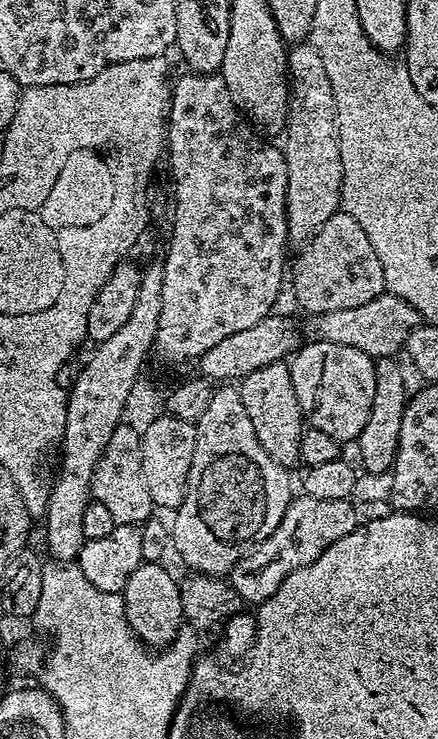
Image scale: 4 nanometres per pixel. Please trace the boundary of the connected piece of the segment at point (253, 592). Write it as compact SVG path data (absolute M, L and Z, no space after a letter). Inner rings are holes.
M297 495L288 503L286 514L282 514L282 522L278 522L274 534L247 552L232 567L232 589L242 597L245 605L264 604L276 593L278 586L282 586L282 582L294 574L294 570L310 566L310 562L314 562L314 558L318 558L331 544L338 542L338 538L350 534L358 527L355 507L357 505L351 499L322 502L318 498Z

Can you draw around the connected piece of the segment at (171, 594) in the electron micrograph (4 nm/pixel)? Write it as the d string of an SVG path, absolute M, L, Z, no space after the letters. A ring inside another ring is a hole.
M145 562L130 574L130 582L126 582L123 590L124 617L130 630L149 649L167 648L178 634L184 623L182 614L182 598L177 577L172 577L160 562Z

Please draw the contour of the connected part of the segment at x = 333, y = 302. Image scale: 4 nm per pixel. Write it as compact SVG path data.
M344 211L335 212L322 227L303 245L296 265L290 268L290 288L296 295L296 300L305 308L308 314L326 311L349 309L370 302L370 298L378 298L386 290L382 278L382 262L378 262L378 253L370 238L366 238L366 230L350 218Z

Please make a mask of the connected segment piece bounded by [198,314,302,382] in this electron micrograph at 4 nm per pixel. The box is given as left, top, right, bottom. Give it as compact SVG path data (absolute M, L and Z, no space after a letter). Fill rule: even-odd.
M270 314L262 318L258 326L250 326L250 330L238 330L238 334L222 338L218 346L210 346L210 350L206 350L206 354L202 354L198 361L199 375L213 382L239 382L254 374L254 370L262 370L262 366L287 361L301 347L302 339L290 317L276 315Z

